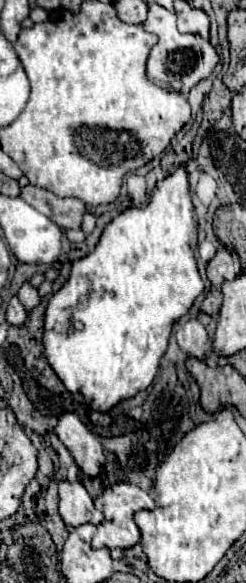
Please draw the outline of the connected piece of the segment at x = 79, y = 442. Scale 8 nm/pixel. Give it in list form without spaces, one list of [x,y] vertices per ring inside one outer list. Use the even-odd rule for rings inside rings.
[[[63,414],[55,428],[55,434],[75,458],[85,476],[97,476],[103,470],[105,454],[101,442],[79,420],[77,414]]]

